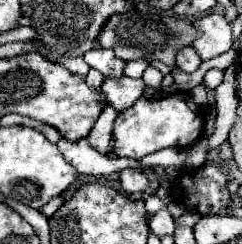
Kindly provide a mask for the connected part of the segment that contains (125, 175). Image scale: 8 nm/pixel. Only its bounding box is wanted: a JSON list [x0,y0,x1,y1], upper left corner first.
[120,169,150,193]

